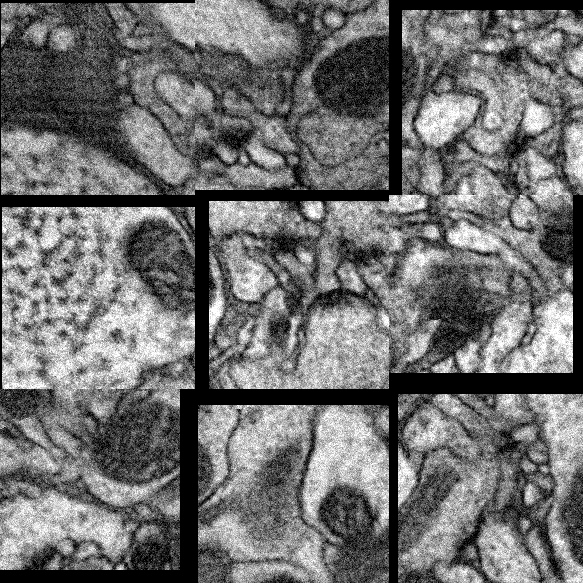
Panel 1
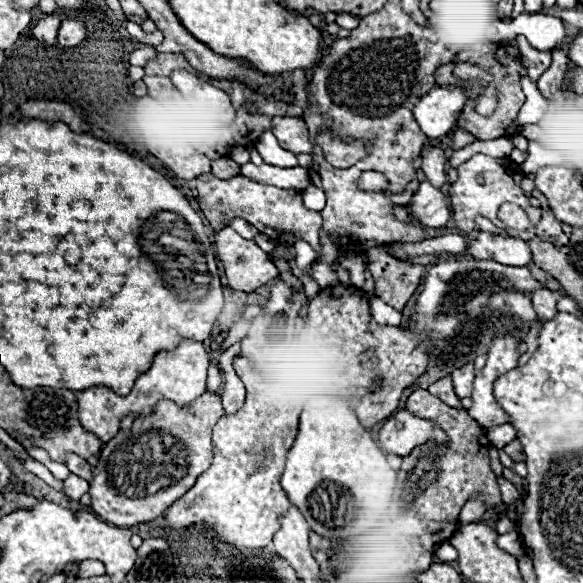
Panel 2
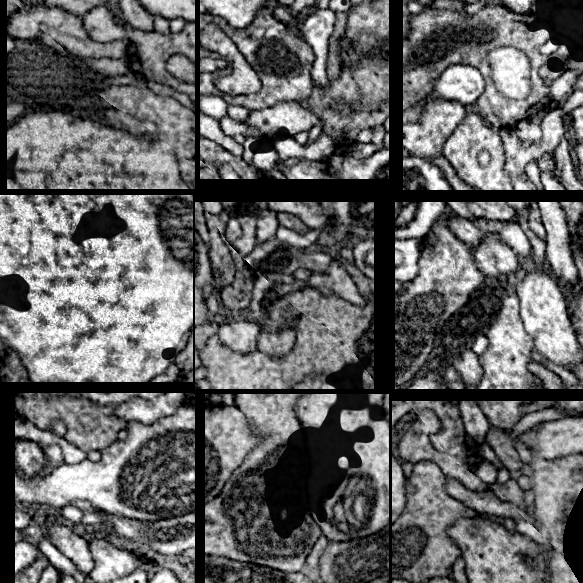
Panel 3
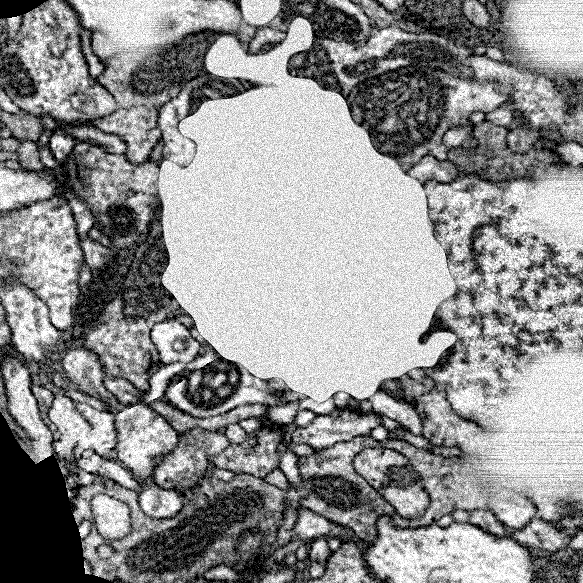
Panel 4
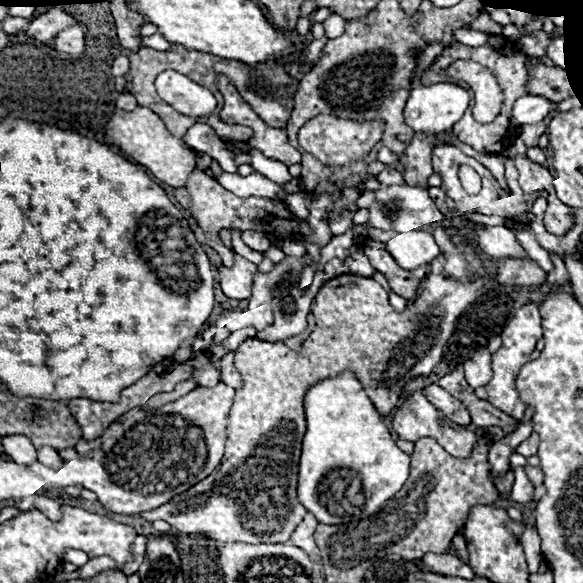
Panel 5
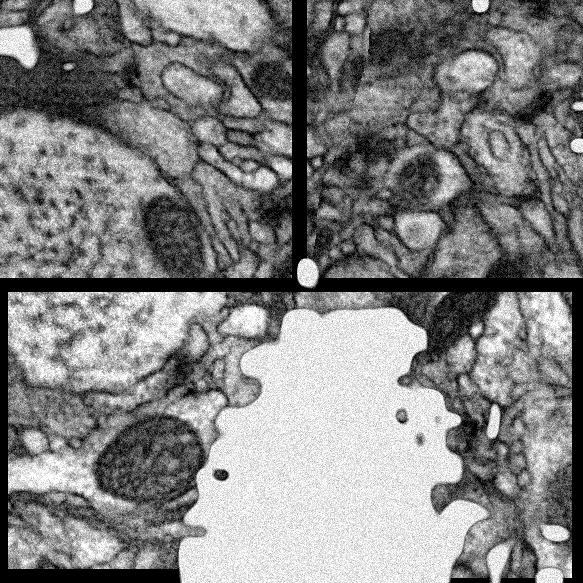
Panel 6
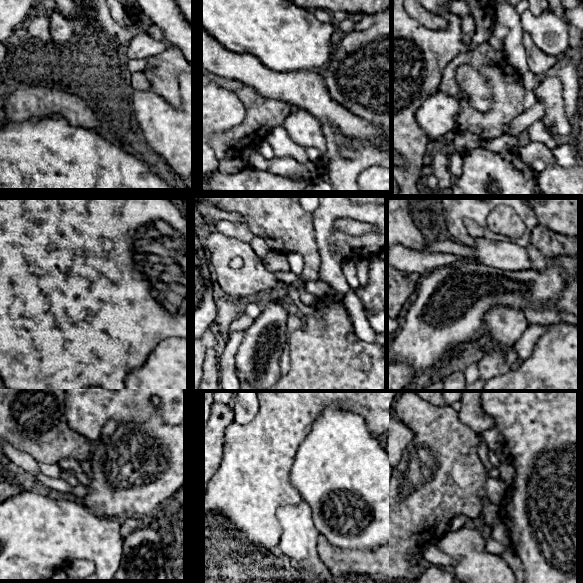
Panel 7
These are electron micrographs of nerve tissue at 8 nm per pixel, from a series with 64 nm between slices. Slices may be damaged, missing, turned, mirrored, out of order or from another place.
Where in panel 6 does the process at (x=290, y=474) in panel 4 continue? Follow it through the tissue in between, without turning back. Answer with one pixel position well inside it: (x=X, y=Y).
(x=337, y=46)

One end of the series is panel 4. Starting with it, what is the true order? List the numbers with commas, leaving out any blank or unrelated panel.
4, 3, 6, 5, 1, 2, 7

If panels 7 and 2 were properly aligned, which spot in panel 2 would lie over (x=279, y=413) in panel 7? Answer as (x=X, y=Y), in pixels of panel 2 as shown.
(x=269, y=409)

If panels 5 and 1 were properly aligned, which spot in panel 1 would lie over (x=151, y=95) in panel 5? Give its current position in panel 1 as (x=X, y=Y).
(x=150, y=95)

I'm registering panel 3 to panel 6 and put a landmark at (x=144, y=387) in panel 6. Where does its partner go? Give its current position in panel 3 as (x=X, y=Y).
(x=164, y=401)

